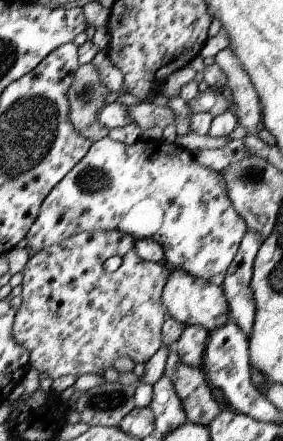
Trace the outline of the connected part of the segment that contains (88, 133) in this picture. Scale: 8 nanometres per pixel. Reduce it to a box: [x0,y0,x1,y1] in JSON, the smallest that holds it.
[67,62,110,143]

